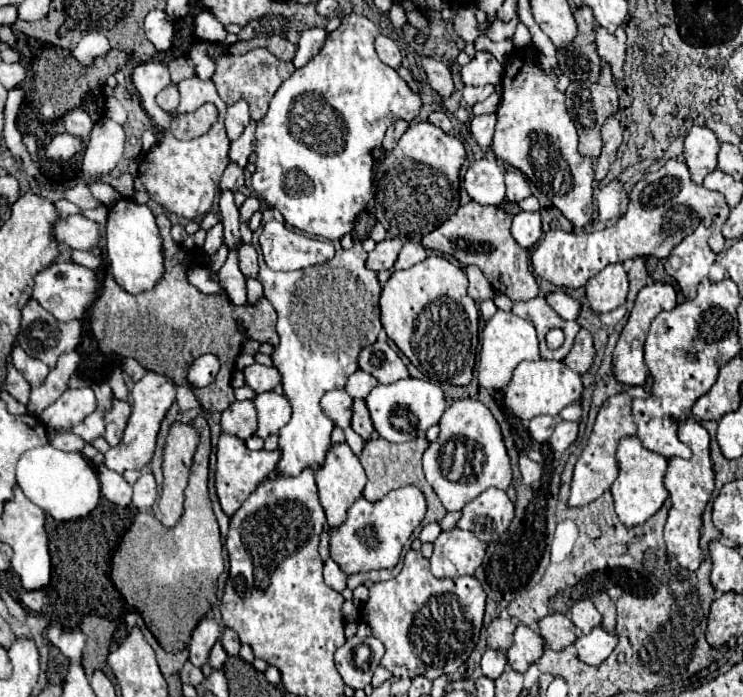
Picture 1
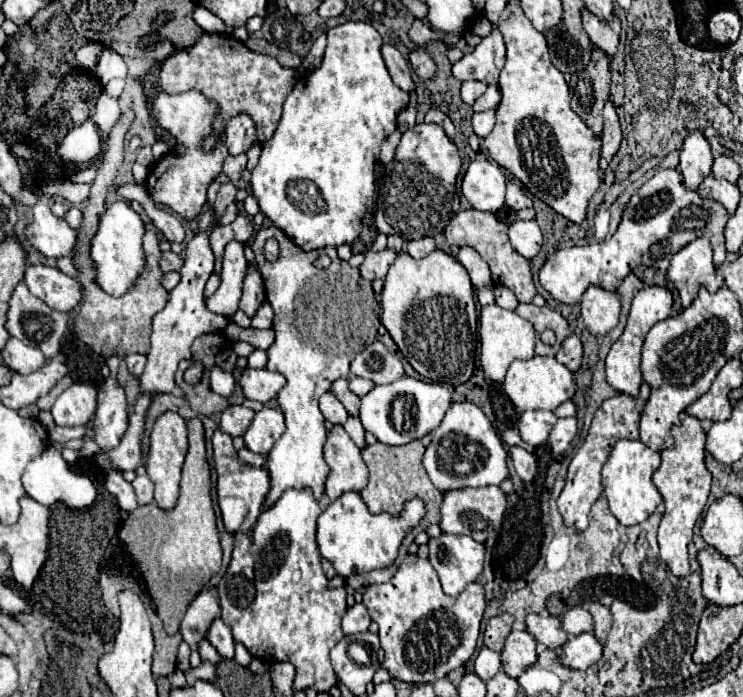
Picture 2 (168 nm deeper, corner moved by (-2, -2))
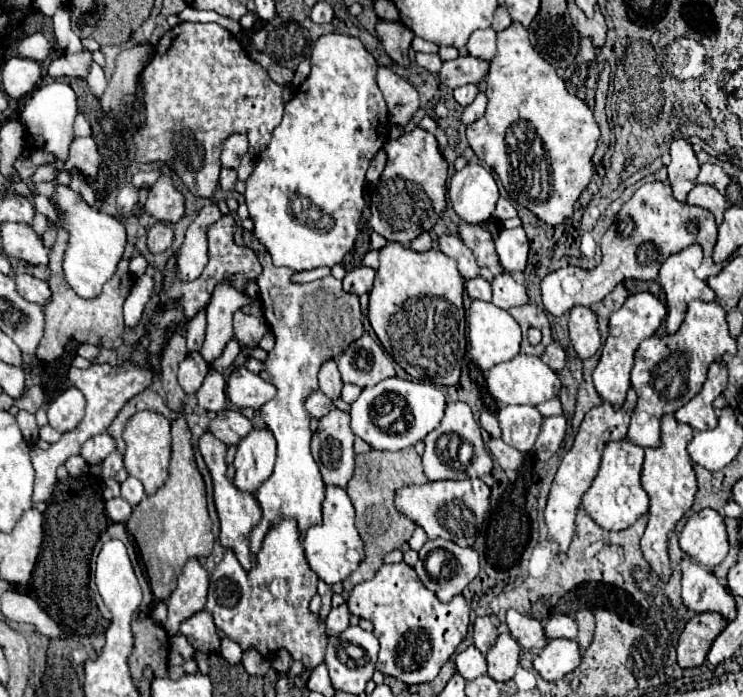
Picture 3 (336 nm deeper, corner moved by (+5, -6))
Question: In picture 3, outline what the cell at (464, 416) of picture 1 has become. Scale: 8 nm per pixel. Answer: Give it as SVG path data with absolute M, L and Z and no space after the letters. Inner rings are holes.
M451 403L445 409L445 417L441 421L441 425L437 429L433 429L427 437L425 437L425 453L423 453L423 469L429 481L437 481L437 479L467 479L467 475L471 477L481 477L485 473L491 473L493 469L493 461L491 455L487 453L483 439L481 439L481 427L479 423L473 419L473 413L469 409L469 405L465 403Z

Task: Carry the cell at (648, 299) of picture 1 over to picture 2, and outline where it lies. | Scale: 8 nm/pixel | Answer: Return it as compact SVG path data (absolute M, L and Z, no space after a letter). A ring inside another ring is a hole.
M644 287L636 293L636 297L632 301L630 315L628 315L626 329L624 329L622 337L612 345L612 349L606 357L606 379L616 391L628 393L632 397L638 395L640 385L642 385L640 351L642 351L642 345L644 345L644 339L646 339L648 331L652 329L652 325L666 319L670 315L670 311L672 311L672 293L666 287Z

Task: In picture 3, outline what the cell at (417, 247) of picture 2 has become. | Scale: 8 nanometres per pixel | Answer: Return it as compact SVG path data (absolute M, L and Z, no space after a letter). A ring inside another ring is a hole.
M423 231L417 239L413 239L413 241L409 243L409 247L411 247L413 251L427 251L427 249L431 249L431 237L429 237L429 233Z

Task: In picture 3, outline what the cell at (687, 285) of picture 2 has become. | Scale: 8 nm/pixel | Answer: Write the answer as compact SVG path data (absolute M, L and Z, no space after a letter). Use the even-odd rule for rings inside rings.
M691 245L675 255L671 255L659 269L659 283L667 295L667 335L673 335L677 333L679 325L683 323L685 319L685 311L687 311L687 303L691 299L701 299L701 301L713 302L715 300L715 294L712 289L701 281L697 275L695 275L695 269L701 265L701 259L703 259L703 251L699 245Z

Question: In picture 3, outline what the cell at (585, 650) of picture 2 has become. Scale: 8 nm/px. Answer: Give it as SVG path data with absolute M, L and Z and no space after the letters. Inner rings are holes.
M551 639L533 659L533 667L545 681L557 681L581 663L579 645L573 639Z

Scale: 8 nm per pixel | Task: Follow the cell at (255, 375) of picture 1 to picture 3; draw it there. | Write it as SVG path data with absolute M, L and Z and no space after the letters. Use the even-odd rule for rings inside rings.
M241 365L227 379L227 397L237 409L259 409L275 397L275 387Z

